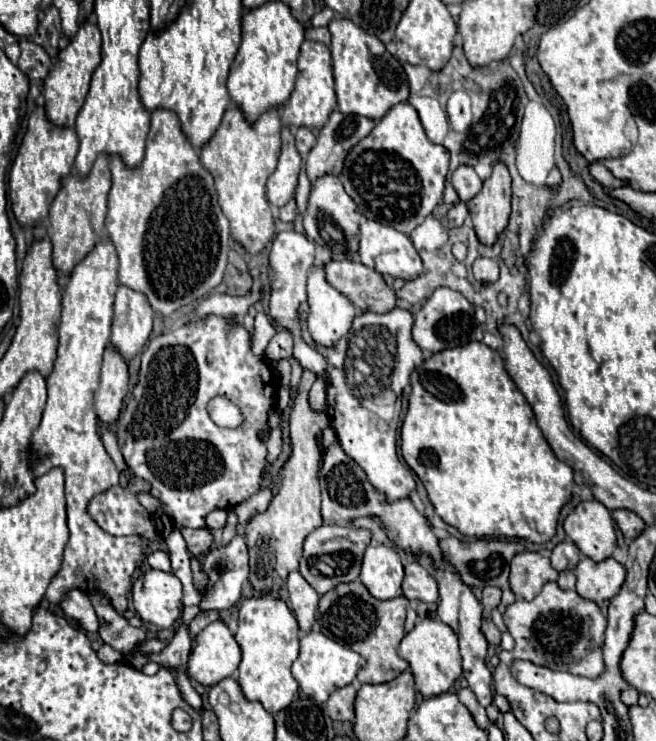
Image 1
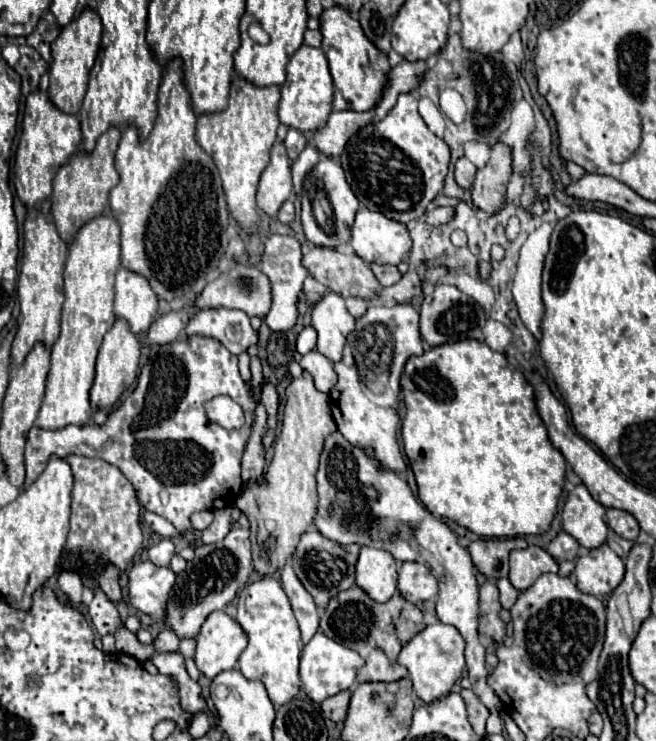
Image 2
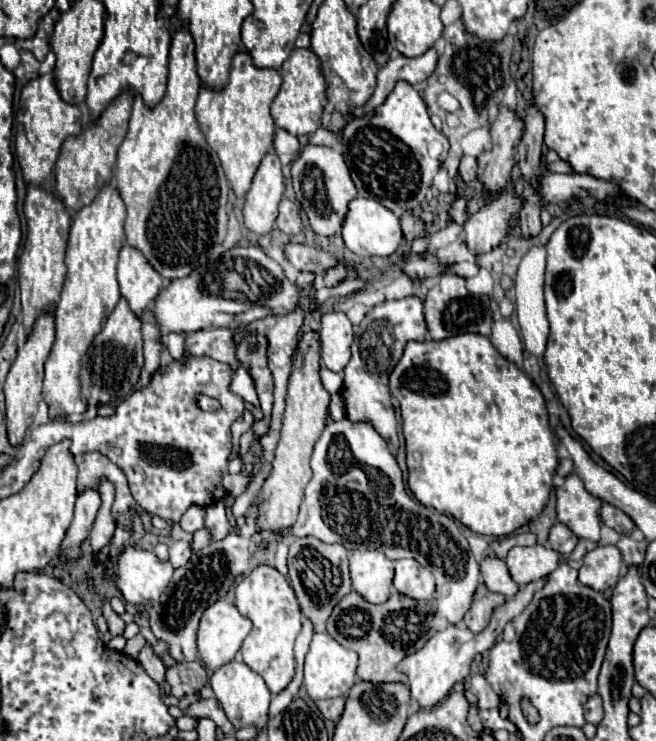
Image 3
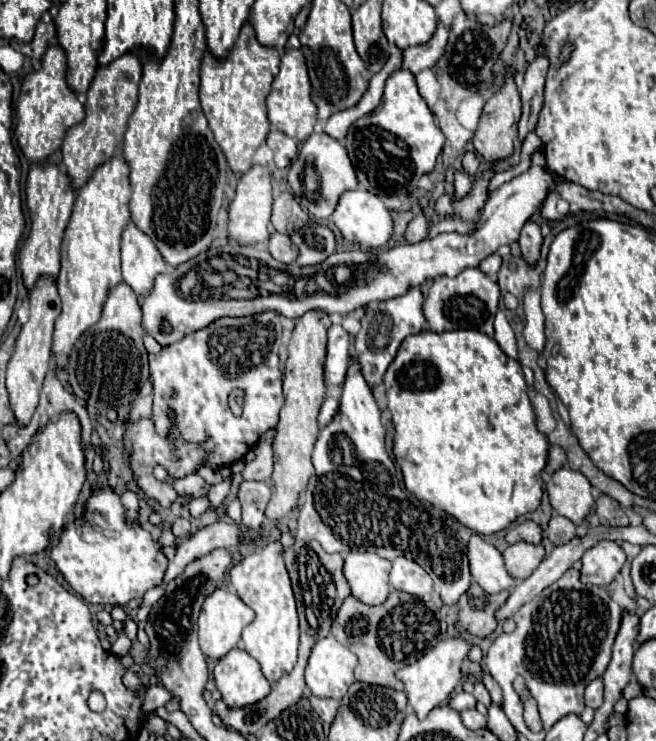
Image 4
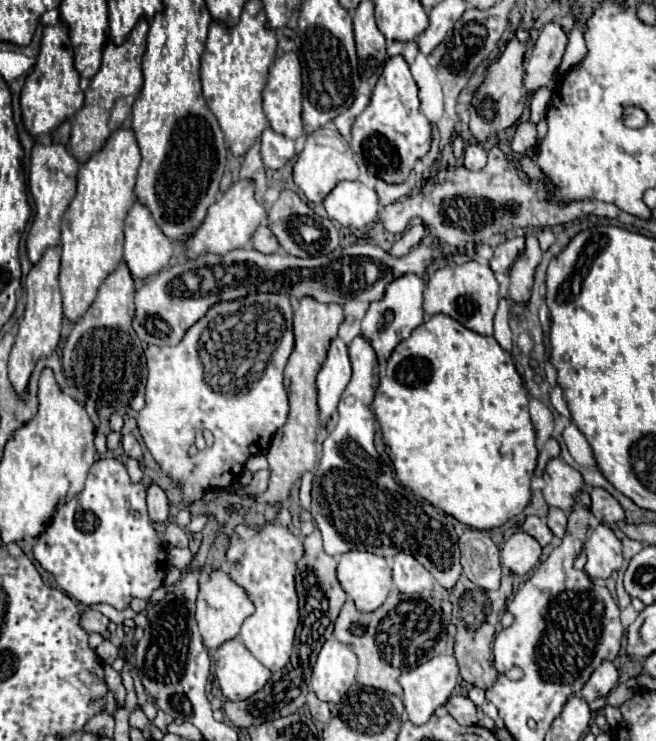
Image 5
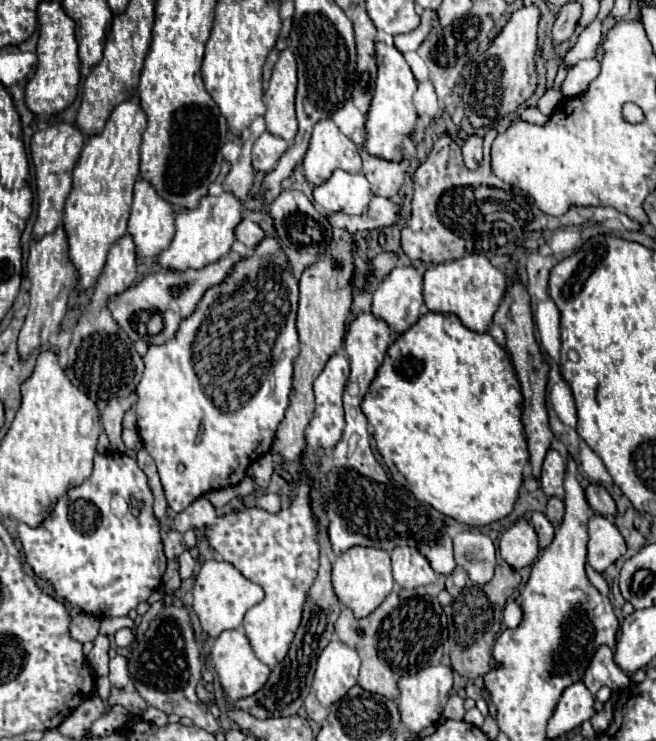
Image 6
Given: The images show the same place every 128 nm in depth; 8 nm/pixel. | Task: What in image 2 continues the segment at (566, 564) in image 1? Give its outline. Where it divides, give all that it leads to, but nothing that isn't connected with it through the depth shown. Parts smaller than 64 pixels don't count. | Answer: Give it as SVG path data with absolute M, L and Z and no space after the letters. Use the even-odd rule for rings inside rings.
M560 530L558 536L548 544L548 552L558 560L558 562L564 562L564 560L574 560L578 556L578 550L580 550L580 544L576 538L572 538L568 532Z

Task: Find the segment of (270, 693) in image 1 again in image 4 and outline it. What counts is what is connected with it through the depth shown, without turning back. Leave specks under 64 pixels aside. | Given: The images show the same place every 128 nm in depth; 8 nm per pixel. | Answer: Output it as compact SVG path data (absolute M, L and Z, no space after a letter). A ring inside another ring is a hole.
M272 540L264 544L262 550L244 556L238 564L230 568L230 582L234 584L238 596L256 612L252 624L248 624L242 632L242 648L260 662L262 672L270 682L278 680L294 668L300 634L296 602L282 554L282 544L278 540Z

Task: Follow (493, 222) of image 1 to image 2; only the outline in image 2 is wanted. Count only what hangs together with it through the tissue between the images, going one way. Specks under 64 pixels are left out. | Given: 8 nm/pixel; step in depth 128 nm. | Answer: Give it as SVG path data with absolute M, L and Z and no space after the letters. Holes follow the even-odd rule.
M496 142L492 146L492 156L484 168L476 172L476 180L472 186L472 200L478 208L496 212L502 206L506 186L512 176L512 150Z

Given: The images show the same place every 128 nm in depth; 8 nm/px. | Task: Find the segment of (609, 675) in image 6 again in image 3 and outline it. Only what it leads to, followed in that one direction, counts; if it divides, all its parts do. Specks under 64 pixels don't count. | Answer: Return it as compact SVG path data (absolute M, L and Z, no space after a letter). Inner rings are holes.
M592 694L584 706L586 710L586 720L592 724L598 724L602 720L602 700L598 694Z

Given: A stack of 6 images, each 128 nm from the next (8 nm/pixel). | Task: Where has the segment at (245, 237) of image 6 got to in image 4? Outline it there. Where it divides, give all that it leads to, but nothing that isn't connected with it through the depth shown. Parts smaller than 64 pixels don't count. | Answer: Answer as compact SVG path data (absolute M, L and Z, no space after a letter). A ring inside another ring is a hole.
M272 232L270 240L266 244L266 250L272 254L274 260L284 262L284 264L290 264L290 262L296 260L296 248L292 248L292 242L284 234Z

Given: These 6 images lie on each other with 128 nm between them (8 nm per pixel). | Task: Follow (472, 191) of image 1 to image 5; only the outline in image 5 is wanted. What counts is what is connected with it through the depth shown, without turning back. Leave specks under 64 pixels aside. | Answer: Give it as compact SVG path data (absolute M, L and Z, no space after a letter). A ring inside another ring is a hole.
M480 142L466 146L464 150L464 166L468 170L482 170L486 166L486 150Z

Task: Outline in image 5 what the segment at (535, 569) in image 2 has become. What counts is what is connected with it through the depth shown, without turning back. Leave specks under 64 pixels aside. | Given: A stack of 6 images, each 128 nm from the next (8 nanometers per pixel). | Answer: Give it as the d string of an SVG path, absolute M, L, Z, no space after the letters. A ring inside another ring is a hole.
M514 532L502 546L502 564L510 568L514 574L526 574L530 572L542 554L542 546L536 538L532 538L526 532Z

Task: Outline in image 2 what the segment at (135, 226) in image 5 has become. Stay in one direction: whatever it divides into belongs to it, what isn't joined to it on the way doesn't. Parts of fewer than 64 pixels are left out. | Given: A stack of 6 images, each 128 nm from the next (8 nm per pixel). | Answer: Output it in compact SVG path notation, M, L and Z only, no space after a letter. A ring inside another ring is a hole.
M124 266L116 274L116 318L128 320L134 334L148 330L158 310L158 296L146 276L132 272Z

